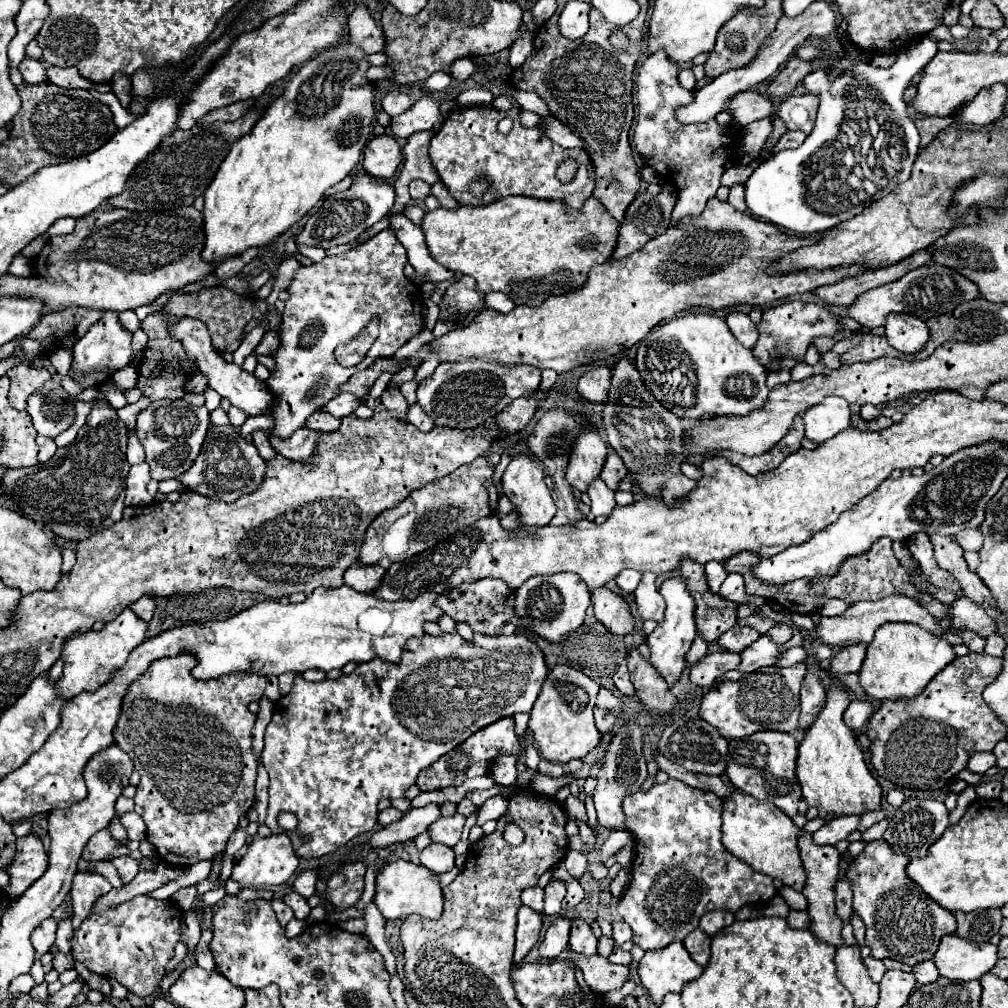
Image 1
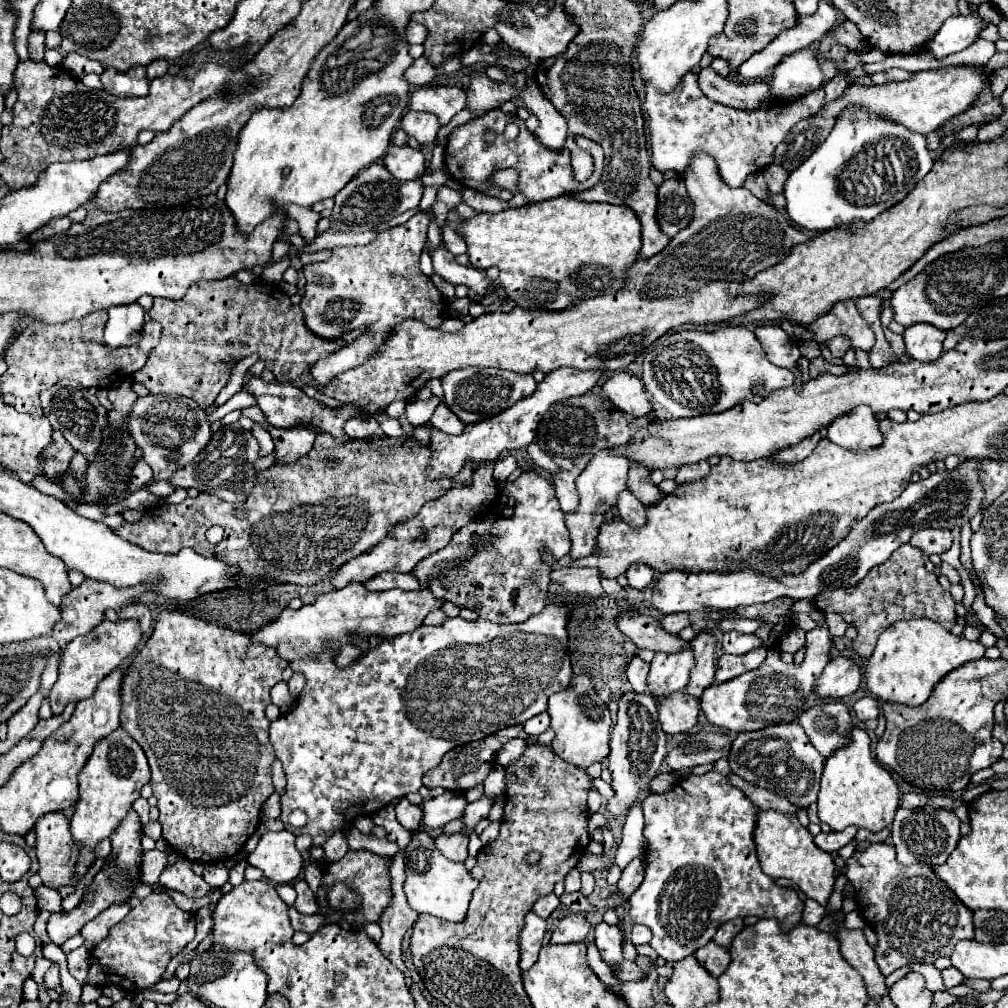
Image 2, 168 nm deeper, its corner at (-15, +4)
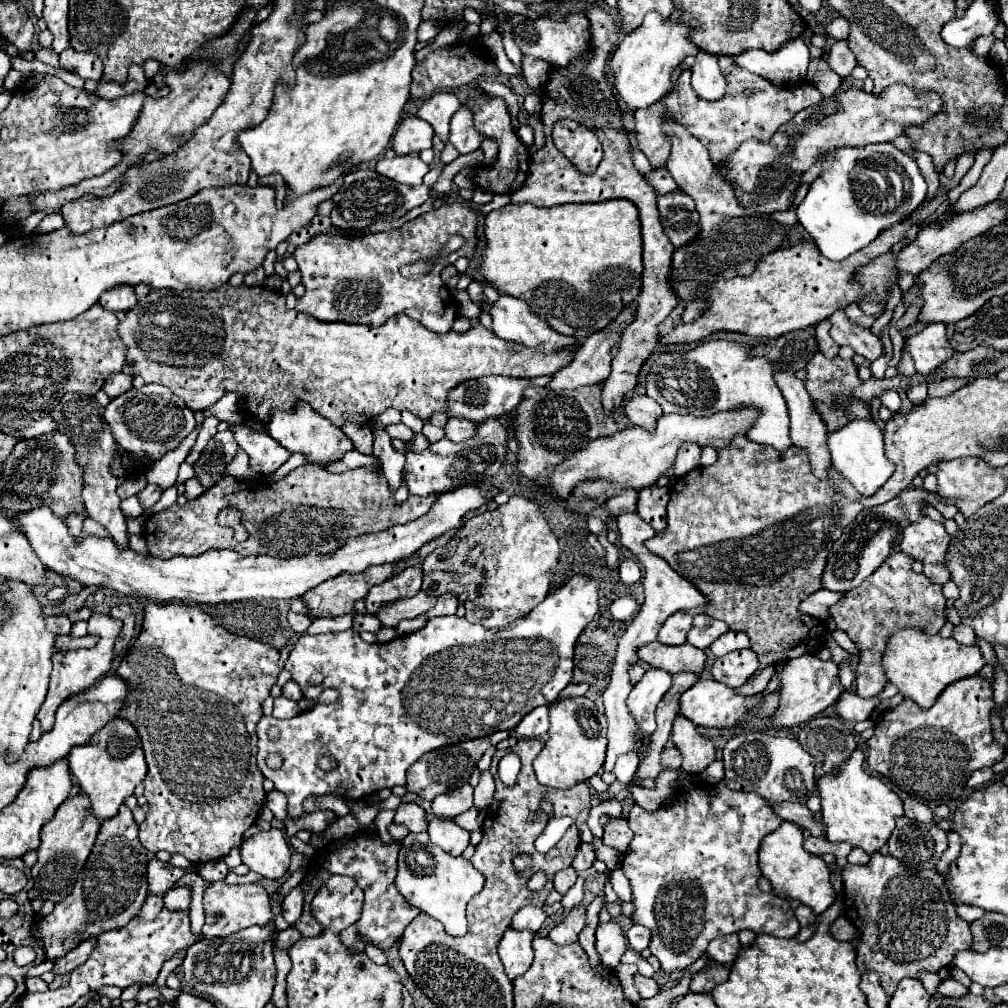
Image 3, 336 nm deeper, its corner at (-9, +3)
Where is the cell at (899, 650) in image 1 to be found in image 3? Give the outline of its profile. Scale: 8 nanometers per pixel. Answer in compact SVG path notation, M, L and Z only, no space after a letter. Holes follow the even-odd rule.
M905 628L889 638L887 652L883 658L883 670L891 684L899 688L905 698L915 700L921 708L931 708L939 694L955 680L977 676L985 666L979 646L961 646L953 638L941 638L939 634L929 636L915 628Z

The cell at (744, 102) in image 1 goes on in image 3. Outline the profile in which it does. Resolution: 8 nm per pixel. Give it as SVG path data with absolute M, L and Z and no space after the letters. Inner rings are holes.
M699 52L697 62L693 64L693 90L697 92L699 98L705 100L719 100L725 96L725 76L719 70L717 56L709 52Z

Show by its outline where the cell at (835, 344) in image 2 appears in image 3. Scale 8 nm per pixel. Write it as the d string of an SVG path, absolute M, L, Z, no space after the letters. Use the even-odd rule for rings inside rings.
M823 320L823 322L819 322L815 328L817 328L817 344L819 344L819 350L825 354L825 358L837 356L839 344L837 344L835 340L831 340L831 336L829 336L831 322L829 322L829 320Z

